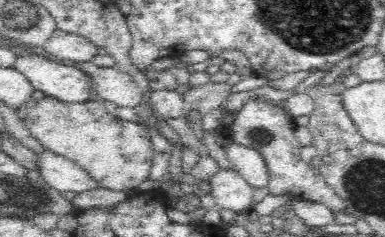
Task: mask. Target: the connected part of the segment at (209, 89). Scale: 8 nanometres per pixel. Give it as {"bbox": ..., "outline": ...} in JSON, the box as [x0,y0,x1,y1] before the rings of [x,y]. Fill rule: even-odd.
{"bbox":[182,81,231,115],"outline":[[[210,81],[202,86],[189,88],[182,96],[188,110],[200,111],[205,115],[222,107],[230,94],[231,86],[228,84],[217,84]]]}

